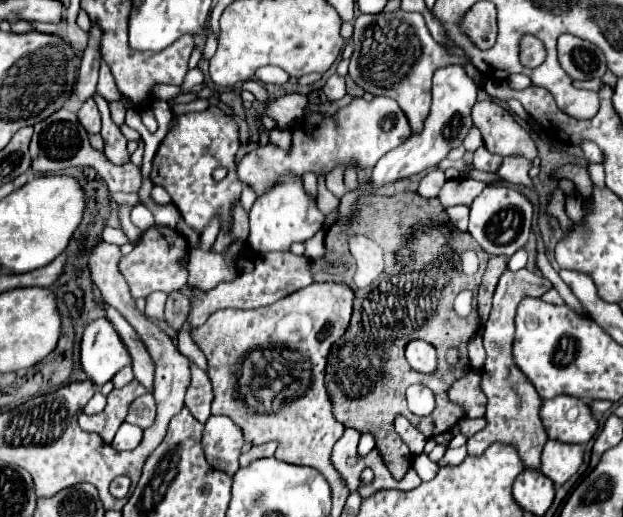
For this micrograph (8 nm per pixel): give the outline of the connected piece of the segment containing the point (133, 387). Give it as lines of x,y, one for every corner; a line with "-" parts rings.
131,380
127,386
123,386
119,390
113,390
107,396
107,406
101,414
95,414
95,416
81,414
79,416
79,426
85,432
97,432
105,442
111,442
117,428
125,422
129,404
143,394
147,394
147,390
137,380

